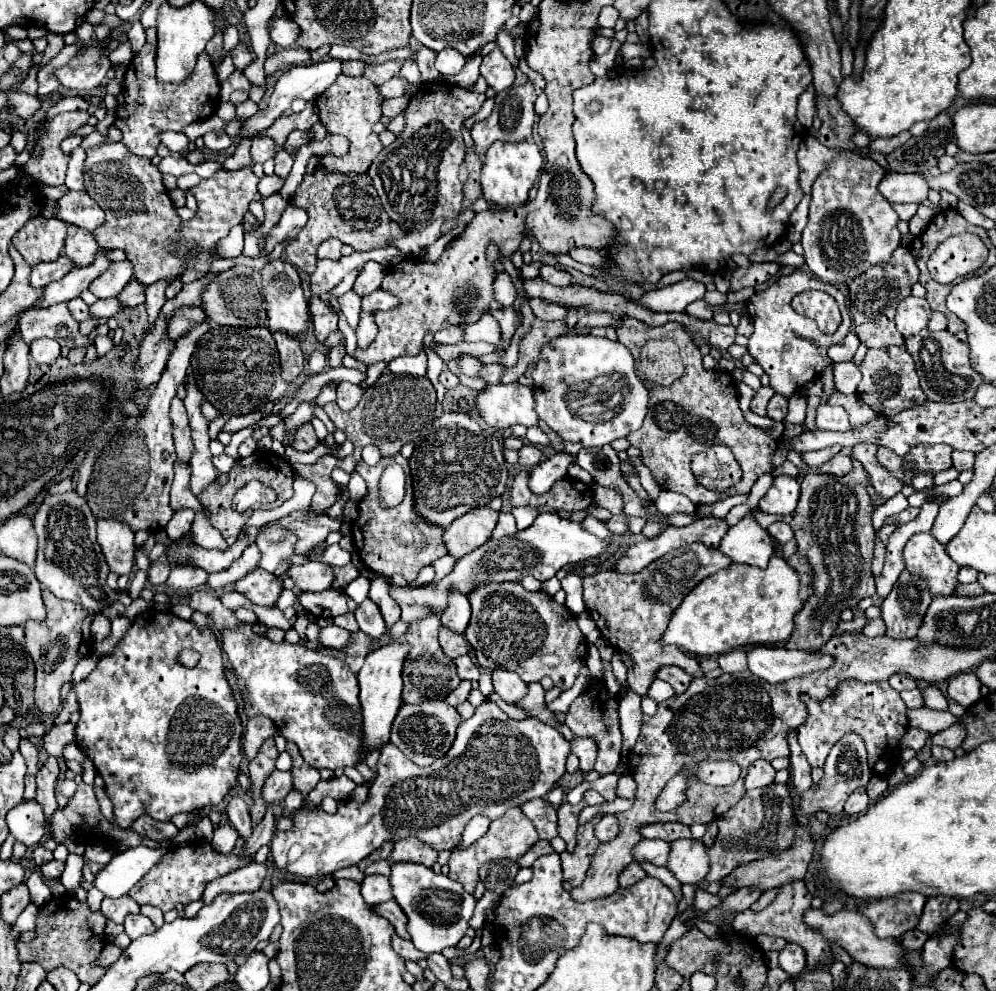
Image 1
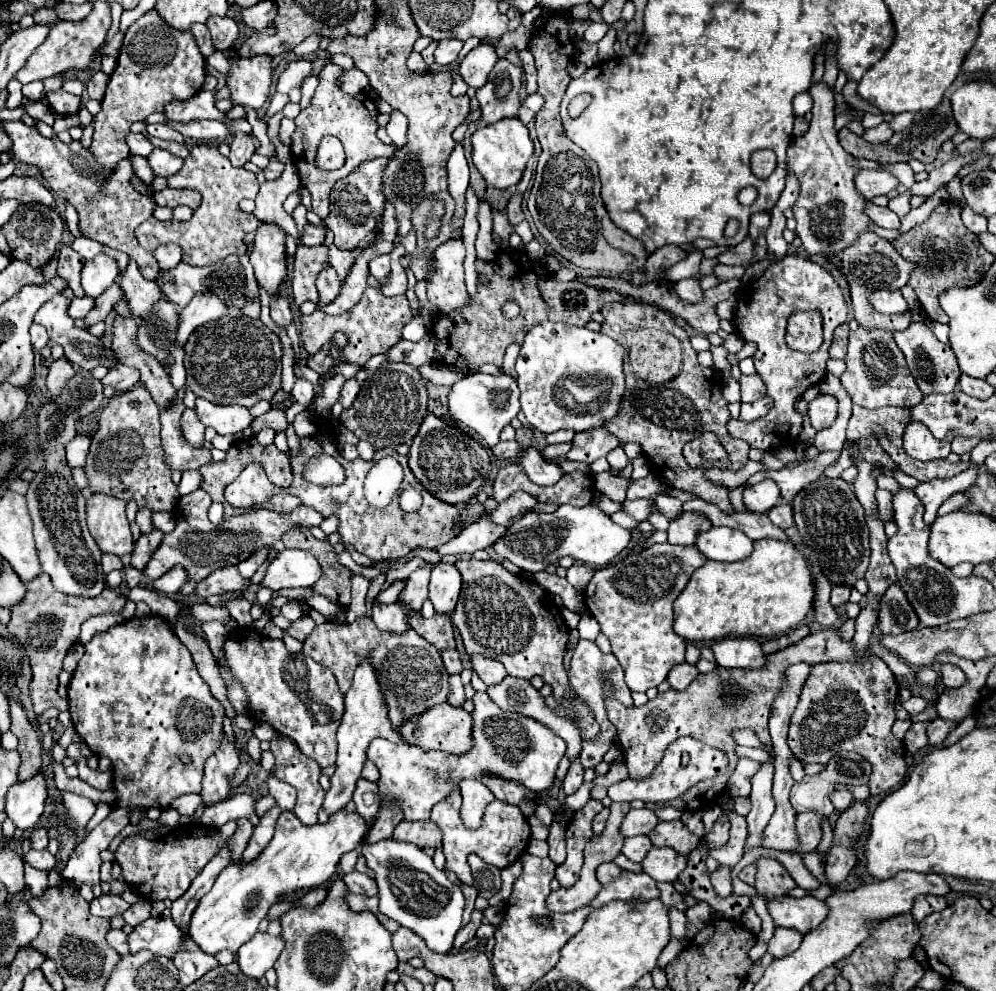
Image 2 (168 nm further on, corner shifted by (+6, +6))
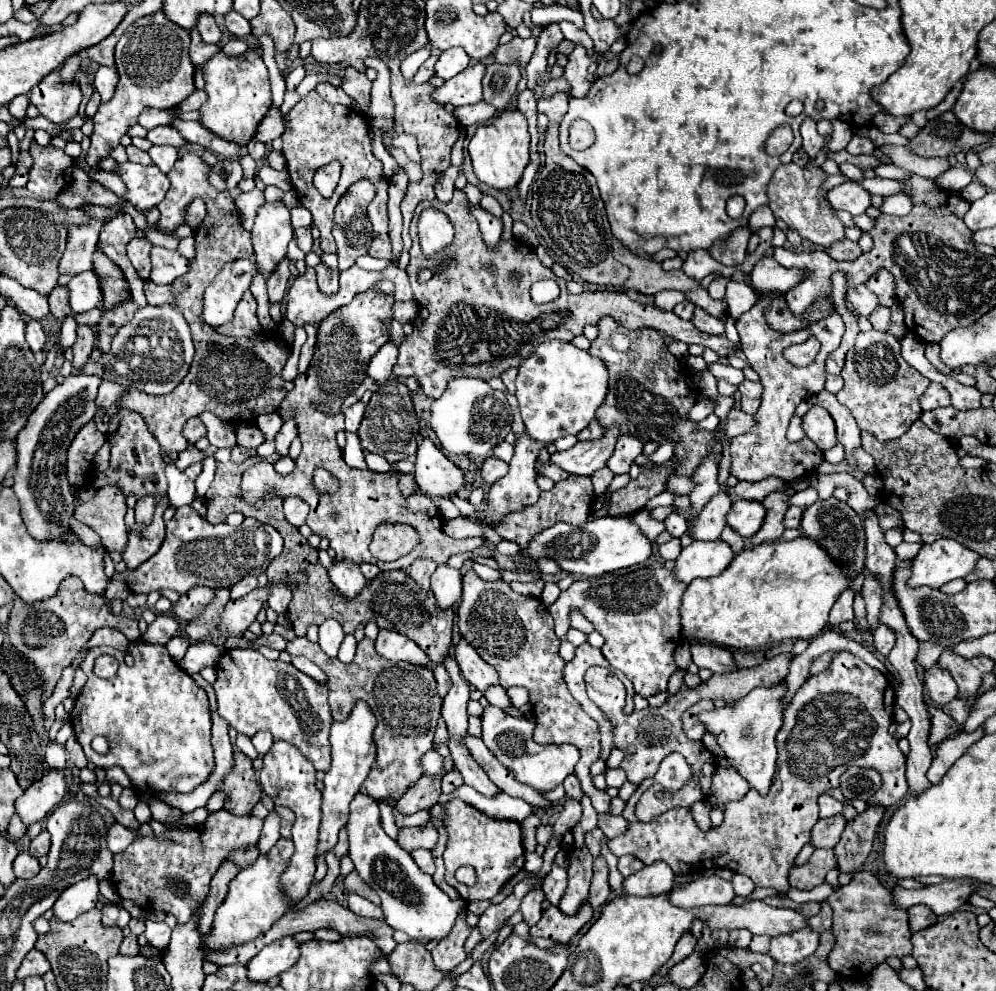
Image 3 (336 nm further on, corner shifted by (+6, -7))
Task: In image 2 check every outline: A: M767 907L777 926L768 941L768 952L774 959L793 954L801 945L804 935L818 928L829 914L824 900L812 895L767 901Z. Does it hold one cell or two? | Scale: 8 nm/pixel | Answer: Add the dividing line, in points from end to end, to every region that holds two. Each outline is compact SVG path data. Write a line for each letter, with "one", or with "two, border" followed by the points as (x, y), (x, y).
A: two, border (777, 927), (791, 927), (804, 934)

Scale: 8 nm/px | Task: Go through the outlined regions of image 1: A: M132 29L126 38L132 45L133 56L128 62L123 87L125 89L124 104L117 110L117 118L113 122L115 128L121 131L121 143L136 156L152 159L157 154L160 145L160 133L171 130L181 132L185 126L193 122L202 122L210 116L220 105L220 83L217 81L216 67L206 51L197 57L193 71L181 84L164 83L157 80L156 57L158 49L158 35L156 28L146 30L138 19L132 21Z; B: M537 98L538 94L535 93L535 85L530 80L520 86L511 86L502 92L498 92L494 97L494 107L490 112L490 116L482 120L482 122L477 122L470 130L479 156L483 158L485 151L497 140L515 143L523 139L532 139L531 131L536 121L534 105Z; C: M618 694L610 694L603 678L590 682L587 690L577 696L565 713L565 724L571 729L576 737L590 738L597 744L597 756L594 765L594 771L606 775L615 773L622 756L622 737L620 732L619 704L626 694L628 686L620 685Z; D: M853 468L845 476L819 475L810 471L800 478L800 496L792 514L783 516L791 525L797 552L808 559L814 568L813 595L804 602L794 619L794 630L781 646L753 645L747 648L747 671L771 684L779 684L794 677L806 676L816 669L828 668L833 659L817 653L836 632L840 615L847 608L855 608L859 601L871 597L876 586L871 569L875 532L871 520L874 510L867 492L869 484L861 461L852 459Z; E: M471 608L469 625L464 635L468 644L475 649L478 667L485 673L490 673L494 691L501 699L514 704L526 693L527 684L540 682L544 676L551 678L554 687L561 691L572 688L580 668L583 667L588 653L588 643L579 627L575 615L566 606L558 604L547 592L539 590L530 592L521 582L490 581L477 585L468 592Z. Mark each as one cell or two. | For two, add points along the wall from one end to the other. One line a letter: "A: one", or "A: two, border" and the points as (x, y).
A: two, border (145, 30), (145, 40), (142, 46), (133, 53)
B: one
C: one
D: two, border (782, 645), (794, 650), (816, 651)
E: two, border (490, 673), (498, 668), (512, 671), (526, 684)

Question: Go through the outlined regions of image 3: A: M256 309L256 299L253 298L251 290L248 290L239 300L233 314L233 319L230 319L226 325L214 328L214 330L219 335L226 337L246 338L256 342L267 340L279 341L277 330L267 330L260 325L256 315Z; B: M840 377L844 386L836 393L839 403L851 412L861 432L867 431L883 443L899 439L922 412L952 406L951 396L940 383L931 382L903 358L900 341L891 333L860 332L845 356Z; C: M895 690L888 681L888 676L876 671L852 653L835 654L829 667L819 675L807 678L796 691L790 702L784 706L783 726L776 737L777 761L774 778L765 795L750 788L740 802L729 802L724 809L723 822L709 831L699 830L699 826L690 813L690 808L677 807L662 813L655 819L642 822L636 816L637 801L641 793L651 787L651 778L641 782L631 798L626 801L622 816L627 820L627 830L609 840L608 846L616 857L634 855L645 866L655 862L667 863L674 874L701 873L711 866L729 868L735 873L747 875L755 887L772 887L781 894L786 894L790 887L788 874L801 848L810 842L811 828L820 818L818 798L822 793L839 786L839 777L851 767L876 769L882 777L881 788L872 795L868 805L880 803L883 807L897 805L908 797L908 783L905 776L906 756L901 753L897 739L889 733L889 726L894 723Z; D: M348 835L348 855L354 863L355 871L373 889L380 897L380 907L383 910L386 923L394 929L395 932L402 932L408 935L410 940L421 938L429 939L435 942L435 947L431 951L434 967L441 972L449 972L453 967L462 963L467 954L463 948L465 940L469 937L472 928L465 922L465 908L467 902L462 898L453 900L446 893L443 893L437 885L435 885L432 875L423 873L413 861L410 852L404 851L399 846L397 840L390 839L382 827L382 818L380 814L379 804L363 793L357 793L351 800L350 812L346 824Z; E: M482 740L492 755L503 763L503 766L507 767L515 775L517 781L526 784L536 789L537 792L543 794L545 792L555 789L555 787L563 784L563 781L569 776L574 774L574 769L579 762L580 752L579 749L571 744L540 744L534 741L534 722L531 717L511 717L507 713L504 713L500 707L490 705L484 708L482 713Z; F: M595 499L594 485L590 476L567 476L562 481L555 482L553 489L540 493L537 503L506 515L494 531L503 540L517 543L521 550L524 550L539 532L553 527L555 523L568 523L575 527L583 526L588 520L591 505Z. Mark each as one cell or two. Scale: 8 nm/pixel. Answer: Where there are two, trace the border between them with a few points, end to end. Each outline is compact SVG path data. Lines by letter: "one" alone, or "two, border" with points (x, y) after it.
A: one
B: two, border (931, 382), (918, 399), (918, 404), (922, 411)
C: one
D: two, border (464, 913), (462, 912), (454, 920), (449, 934), (435, 943)
E: one
F: one

